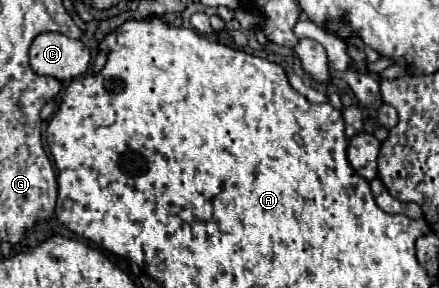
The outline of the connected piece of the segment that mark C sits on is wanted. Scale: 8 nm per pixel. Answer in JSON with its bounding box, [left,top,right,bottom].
[29,32,91,80]

